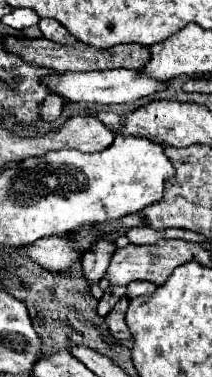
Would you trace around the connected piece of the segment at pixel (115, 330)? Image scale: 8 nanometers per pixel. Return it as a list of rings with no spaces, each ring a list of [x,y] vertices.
[[[129,295],[121,297],[121,301],[113,307],[113,311],[105,317],[107,325],[109,325],[109,331],[115,339],[131,339],[131,331],[125,323],[125,311],[127,311],[127,305],[129,305]]]

